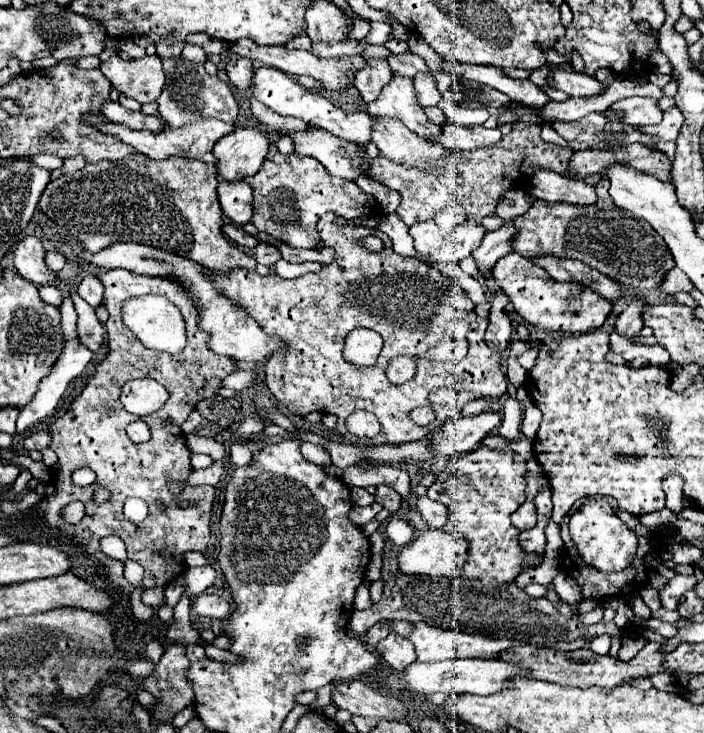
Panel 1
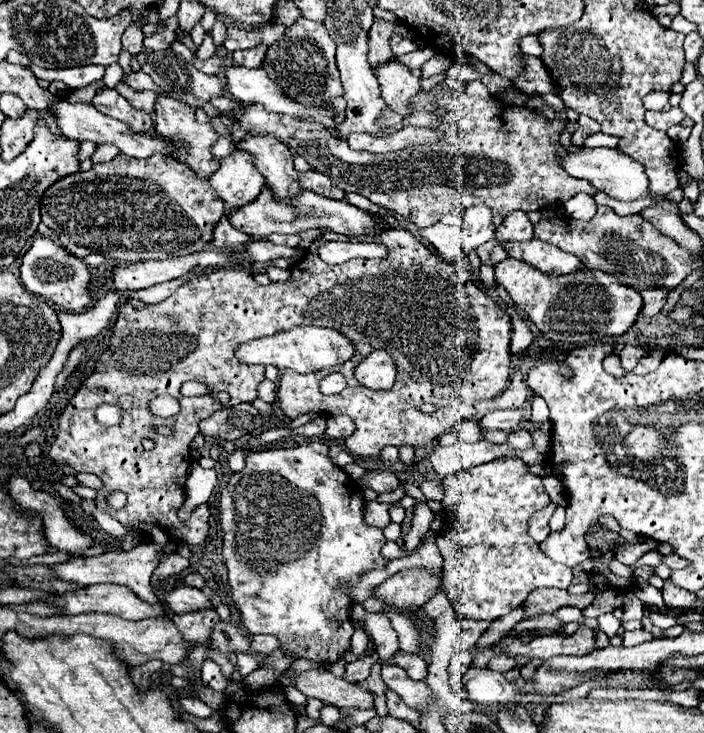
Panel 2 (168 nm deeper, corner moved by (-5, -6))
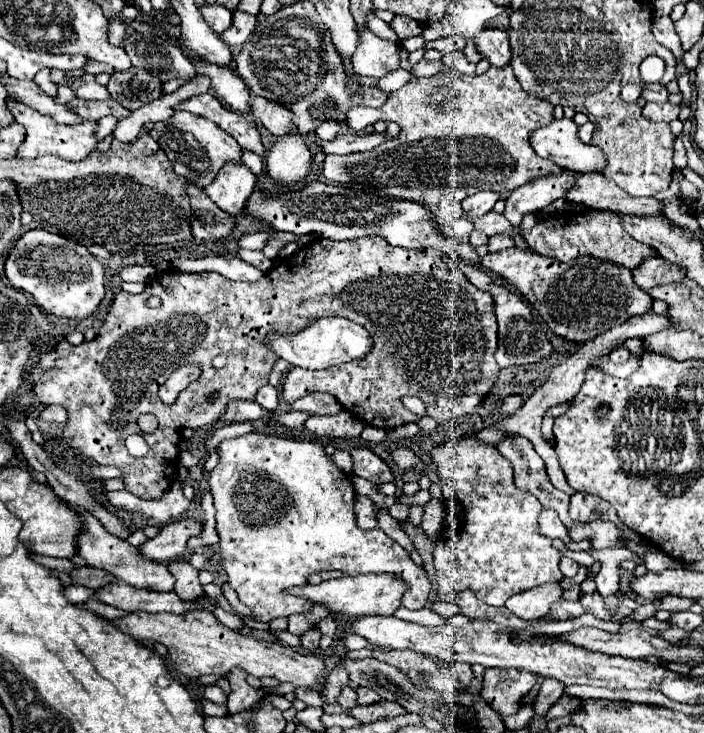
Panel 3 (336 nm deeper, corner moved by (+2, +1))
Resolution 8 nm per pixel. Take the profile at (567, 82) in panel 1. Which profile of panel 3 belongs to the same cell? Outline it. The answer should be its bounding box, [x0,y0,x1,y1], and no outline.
[474,29,510,67]

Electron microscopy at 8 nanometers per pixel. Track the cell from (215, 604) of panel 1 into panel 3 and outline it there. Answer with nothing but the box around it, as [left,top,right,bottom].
[76,509,174,591]

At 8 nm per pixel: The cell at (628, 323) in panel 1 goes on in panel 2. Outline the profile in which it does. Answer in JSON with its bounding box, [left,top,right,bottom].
[641,288,667,316]

